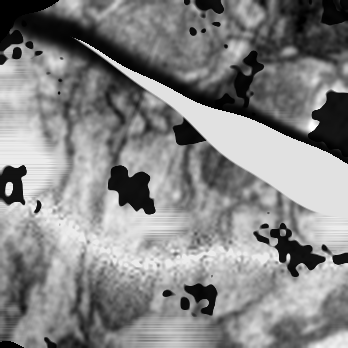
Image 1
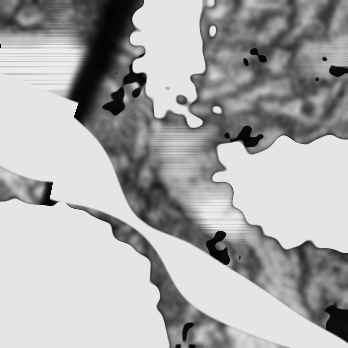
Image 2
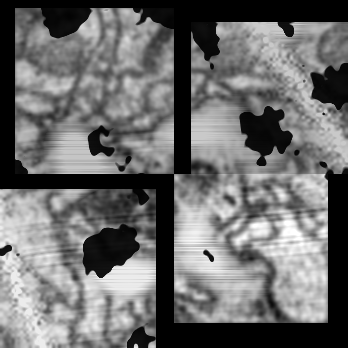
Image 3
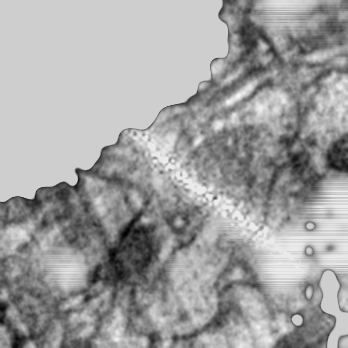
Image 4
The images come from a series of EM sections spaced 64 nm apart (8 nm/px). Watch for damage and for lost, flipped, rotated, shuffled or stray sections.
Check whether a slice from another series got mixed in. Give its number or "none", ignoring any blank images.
none

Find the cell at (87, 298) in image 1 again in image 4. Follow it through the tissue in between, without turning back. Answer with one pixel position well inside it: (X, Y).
(79, 335)

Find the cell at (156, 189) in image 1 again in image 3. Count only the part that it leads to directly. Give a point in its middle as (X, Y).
(48, 241)

